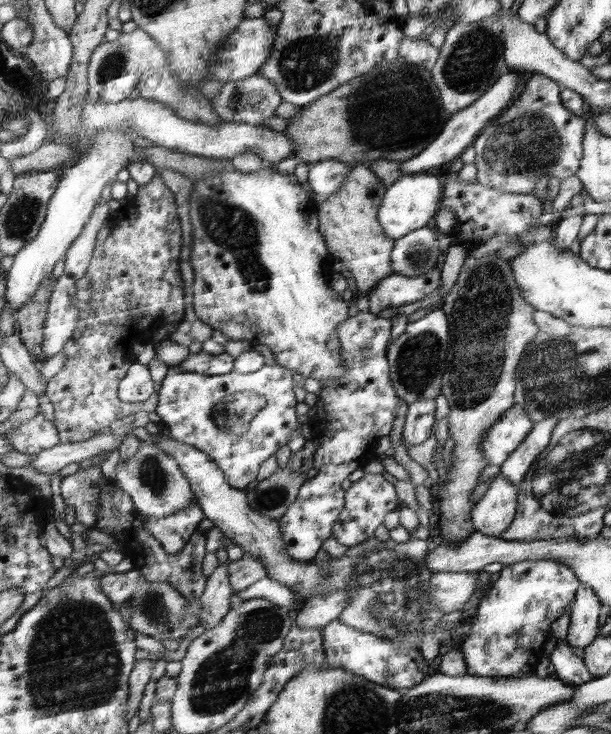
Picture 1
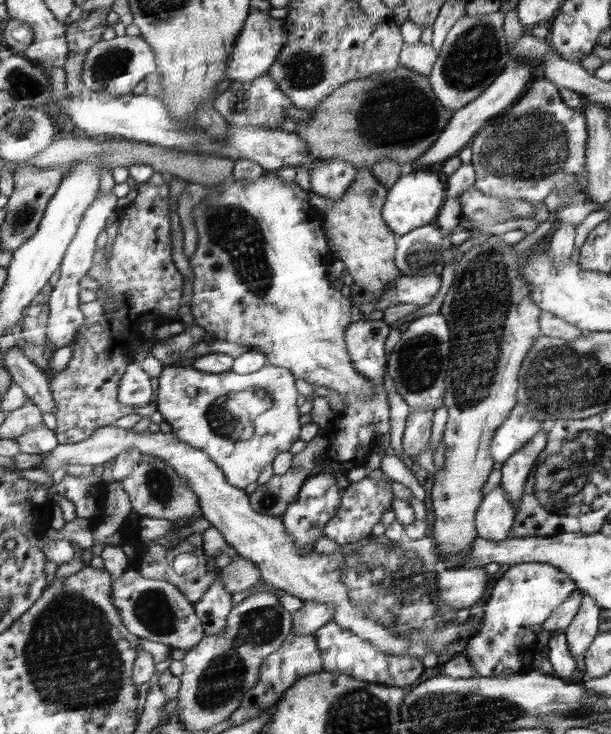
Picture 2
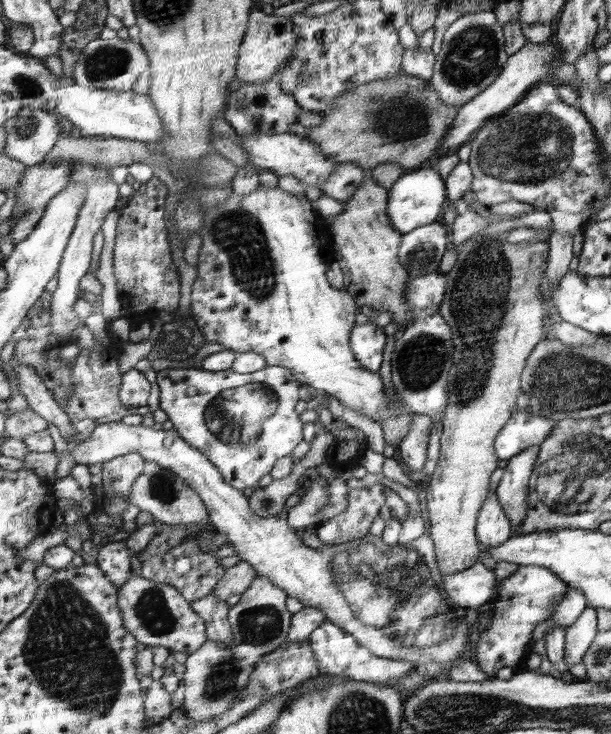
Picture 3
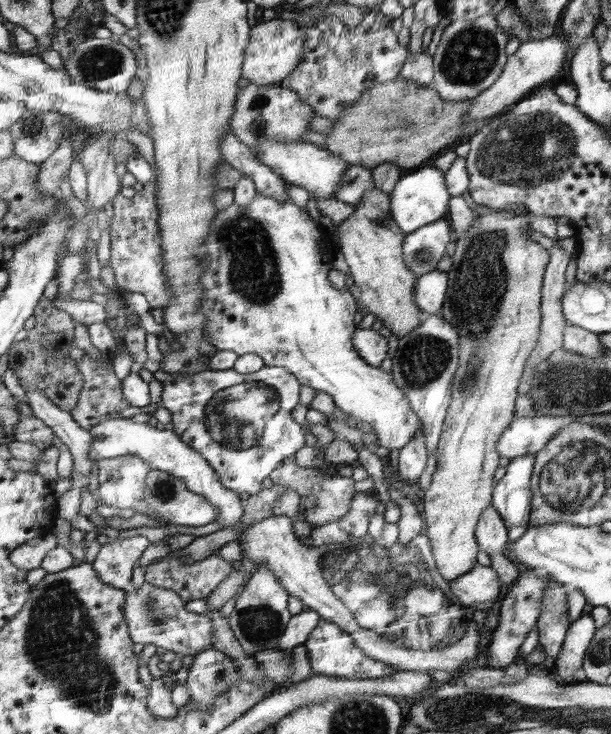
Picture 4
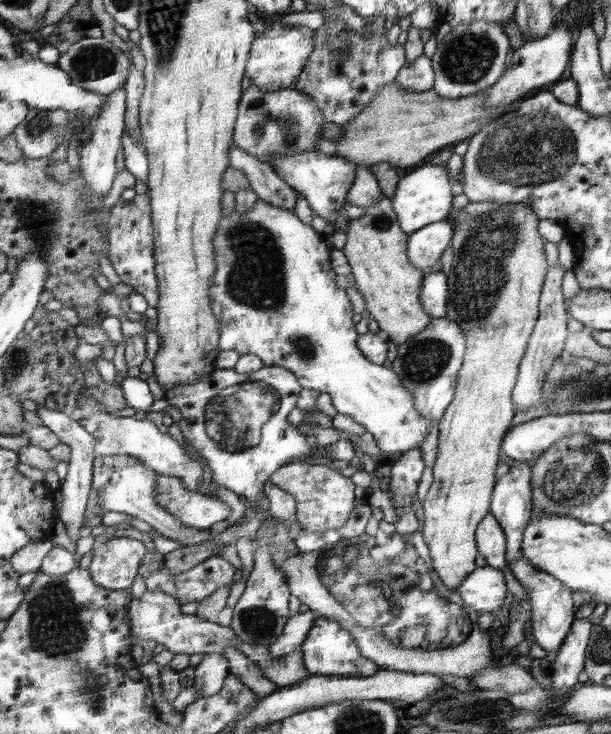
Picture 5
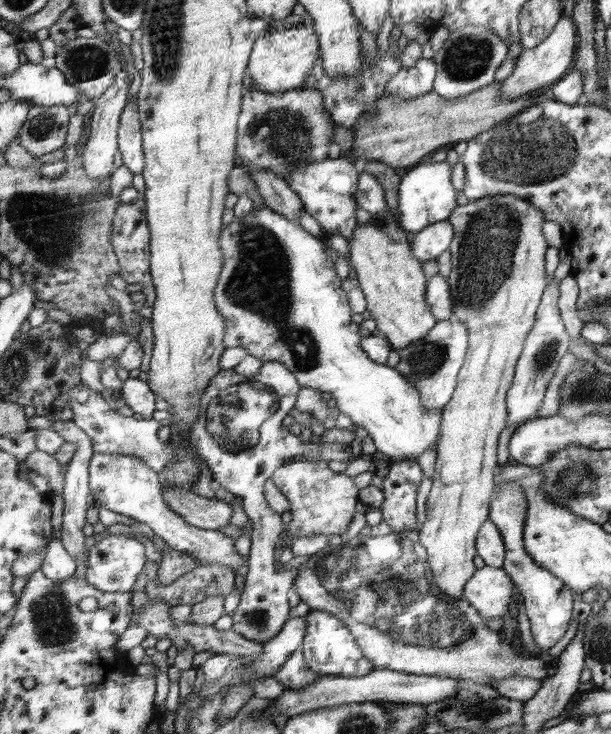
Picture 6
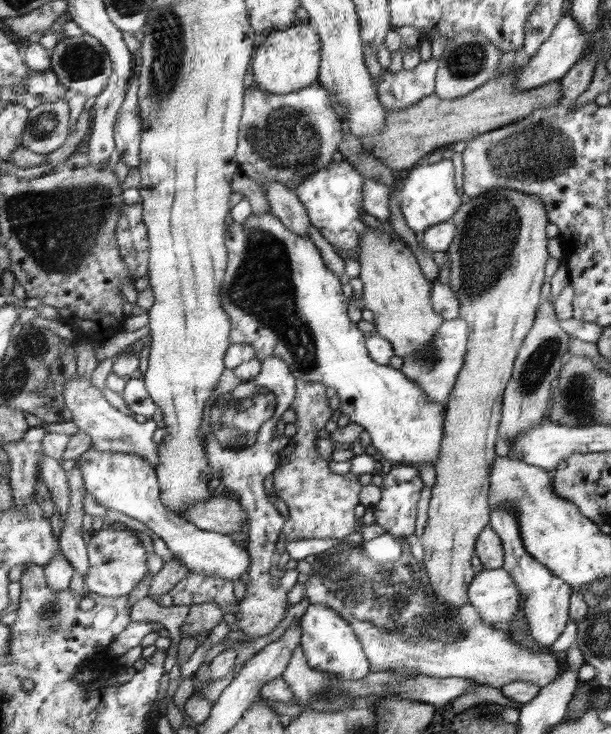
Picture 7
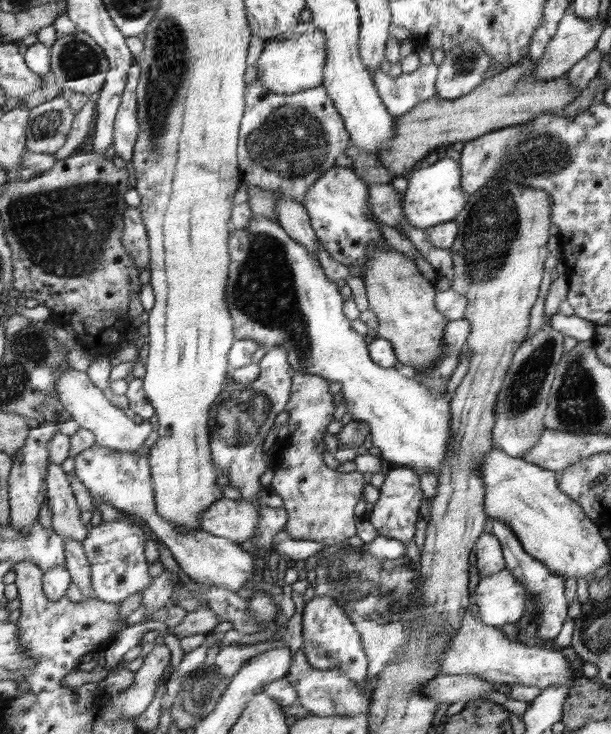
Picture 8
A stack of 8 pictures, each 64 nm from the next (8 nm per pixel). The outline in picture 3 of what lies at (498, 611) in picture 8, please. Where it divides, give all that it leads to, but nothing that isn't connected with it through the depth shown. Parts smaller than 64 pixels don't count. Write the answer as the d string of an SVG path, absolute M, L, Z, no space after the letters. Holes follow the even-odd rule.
M476 562L463 572L443 576L444 592L451 607L479 608L486 604L496 588L494 572L481 562Z

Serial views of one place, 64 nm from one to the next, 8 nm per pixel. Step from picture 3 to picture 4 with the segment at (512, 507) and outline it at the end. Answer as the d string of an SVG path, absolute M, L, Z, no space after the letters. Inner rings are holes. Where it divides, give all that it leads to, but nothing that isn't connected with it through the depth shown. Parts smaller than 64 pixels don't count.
M535 454L511 459L506 473L495 487L492 507L503 516L513 544L527 532L531 512L531 474Z

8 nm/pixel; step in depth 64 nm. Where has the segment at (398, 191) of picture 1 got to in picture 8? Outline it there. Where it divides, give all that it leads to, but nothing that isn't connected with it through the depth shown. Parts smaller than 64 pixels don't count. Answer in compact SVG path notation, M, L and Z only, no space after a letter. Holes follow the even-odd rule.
M446 157L430 166L424 165L418 170L412 171L408 178L408 187L404 190L401 200L406 218L416 228L429 229L454 221L458 218L460 211L467 206L462 184L462 169L452 158Z

